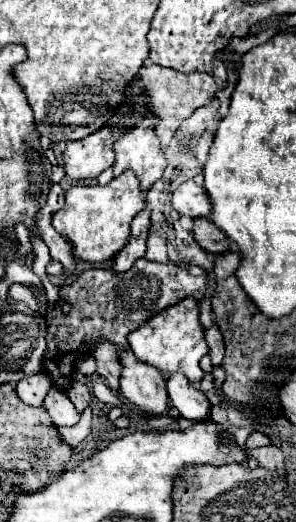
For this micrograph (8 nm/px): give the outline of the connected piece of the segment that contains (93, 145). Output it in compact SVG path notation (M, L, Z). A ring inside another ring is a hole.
M101 128L81 140L67 142L63 152L63 168L71 180L93 180L103 170L113 166L115 152L113 144L119 140L127 128Z

